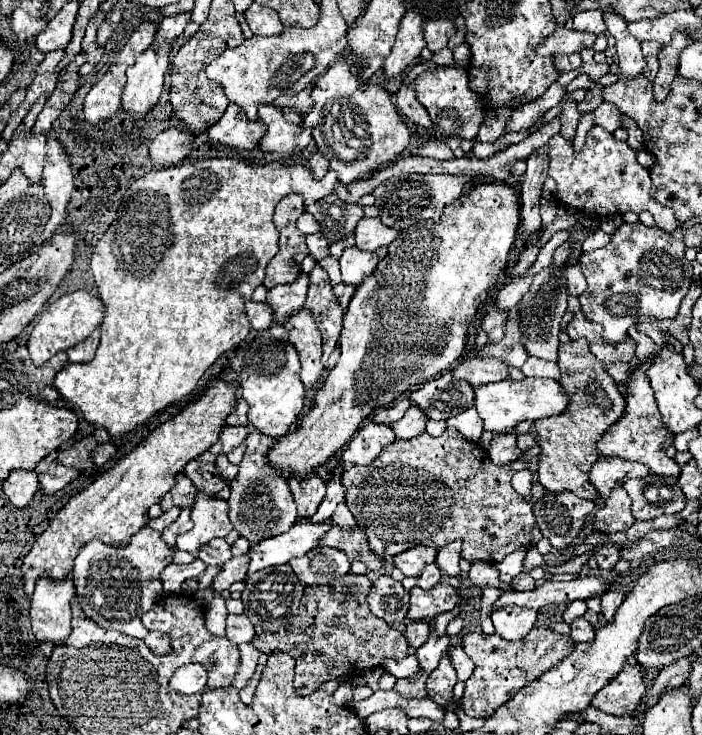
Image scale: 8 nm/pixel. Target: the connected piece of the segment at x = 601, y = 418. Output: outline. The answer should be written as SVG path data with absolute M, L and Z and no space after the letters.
M572 340L558 346L560 386L568 396L568 406L562 414L534 422L534 434L540 448L538 454L538 480L550 492L570 490L580 498L596 500L594 486L588 482L590 466L594 460L594 442L624 414L624 398L618 384L608 376L602 362L590 354L586 340Z

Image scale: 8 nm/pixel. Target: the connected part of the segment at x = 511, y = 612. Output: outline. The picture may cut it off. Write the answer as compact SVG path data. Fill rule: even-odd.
M506 606L492 614L492 622L494 622L496 634L500 634L504 640L516 642L528 636L530 630L534 628L536 610L520 608L520 606Z

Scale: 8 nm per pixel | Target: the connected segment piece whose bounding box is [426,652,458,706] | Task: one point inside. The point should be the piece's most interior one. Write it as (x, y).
(440, 683)

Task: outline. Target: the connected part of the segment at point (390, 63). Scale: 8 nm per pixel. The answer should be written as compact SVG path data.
M406 12L400 22L396 44L390 56L386 58L384 78L398 78L408 66L412 66L418 60L424 46L426 42L422 38L422 16L416 12Z

